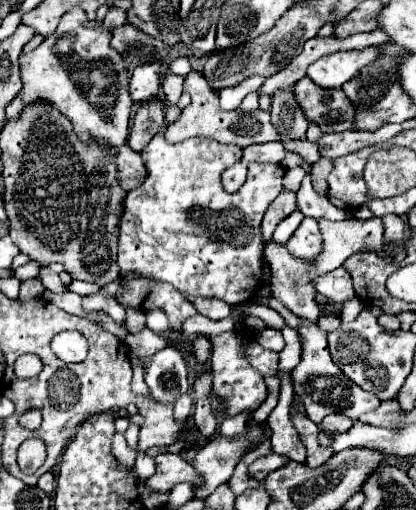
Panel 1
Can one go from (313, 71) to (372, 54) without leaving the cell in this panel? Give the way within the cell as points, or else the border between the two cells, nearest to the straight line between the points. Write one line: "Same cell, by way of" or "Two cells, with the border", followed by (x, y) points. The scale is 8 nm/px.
Same cell, by way of (320, 77)

